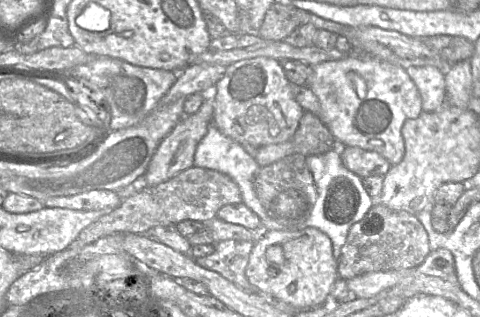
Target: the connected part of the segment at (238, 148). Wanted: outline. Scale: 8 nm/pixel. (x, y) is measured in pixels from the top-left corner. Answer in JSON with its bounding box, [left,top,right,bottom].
[194,125,269,231]

